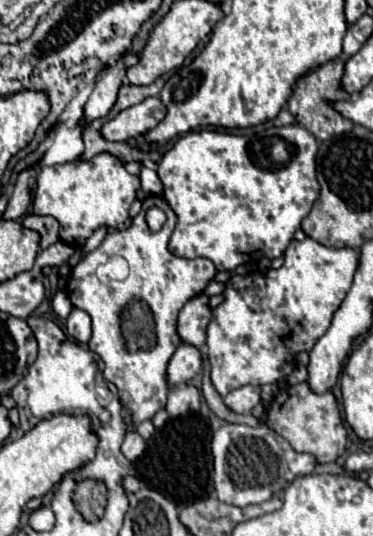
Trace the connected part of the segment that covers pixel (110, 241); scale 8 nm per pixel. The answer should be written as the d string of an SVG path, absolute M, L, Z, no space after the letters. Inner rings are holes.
M147 197L141 213L133 217L133 225L127 231L107 233L103 243L71 269L65 287L73 307L87 311L93 319L89 349L103 359L103 377L119 389L121 405L129 411L135 427L153 419L159 409L165 409L169 395L167 365L181 343L177 333L177 315L183 303L199 295L217 275L217 269L209 259L183 259L169 251L167 245L175 225L177 219L171 207L167 207L167 201L163 197ZM151 207L159 207L167 215L165 225L157 233L151 231L145 221ZM112 257L129 261L129 275L121 281L103 283L96 275L97 267Z

